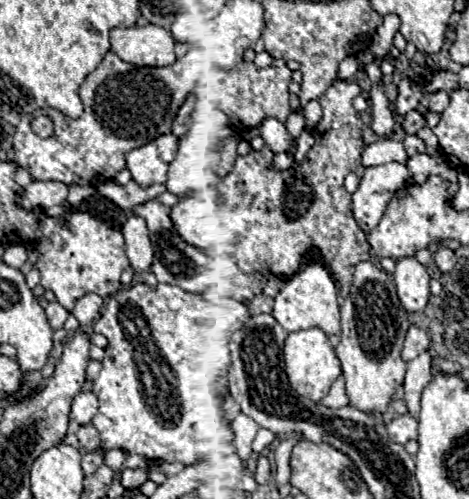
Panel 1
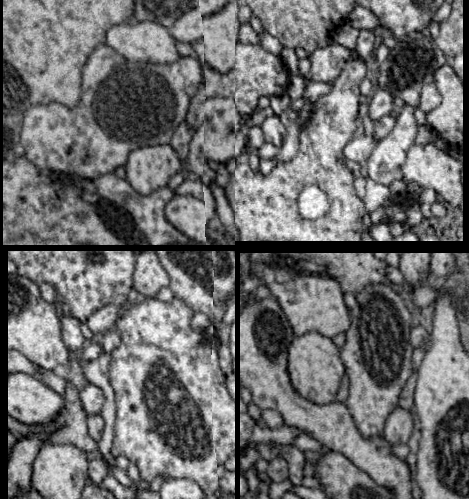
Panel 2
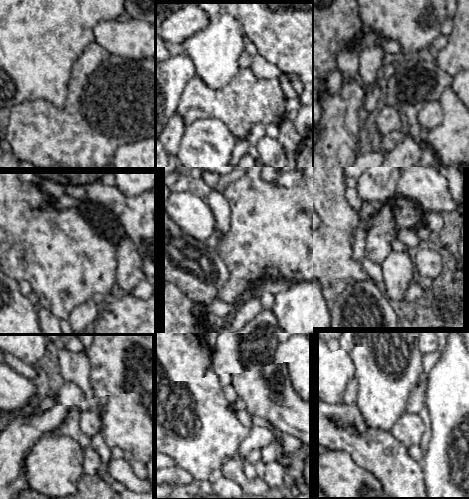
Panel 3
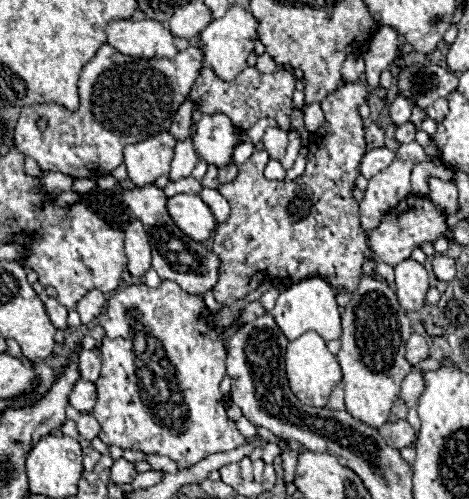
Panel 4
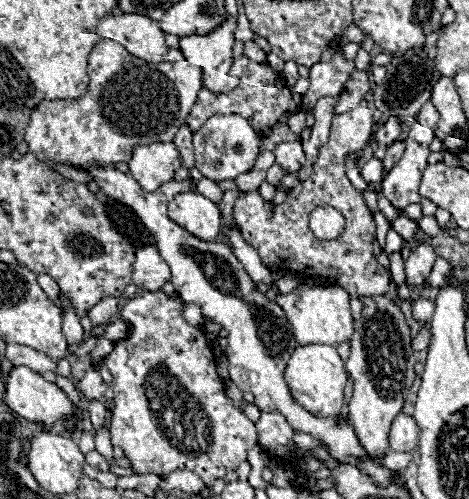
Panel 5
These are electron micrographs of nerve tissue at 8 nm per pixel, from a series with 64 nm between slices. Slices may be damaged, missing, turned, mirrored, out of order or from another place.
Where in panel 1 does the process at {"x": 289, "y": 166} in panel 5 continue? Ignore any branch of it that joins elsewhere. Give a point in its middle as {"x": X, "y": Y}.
{"x": 274, "y": 133}

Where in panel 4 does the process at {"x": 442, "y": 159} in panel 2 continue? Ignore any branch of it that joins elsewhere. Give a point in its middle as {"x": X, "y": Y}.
{"x": 444, "y": 194}

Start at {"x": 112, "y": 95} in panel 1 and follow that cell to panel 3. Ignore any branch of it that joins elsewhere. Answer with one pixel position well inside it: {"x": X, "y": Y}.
{"x": 112, "y": 102}

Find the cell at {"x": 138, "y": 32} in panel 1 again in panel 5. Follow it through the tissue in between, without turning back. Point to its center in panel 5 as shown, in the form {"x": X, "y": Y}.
{"x": 135, "y": 36}

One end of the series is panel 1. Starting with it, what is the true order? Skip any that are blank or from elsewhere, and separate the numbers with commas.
1, 4, 3, 2, 5

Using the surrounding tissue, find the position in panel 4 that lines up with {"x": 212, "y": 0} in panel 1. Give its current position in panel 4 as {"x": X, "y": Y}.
{"x": 214, "y": 5}

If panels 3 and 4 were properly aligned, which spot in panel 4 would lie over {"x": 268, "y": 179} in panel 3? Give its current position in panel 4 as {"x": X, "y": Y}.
{"x": 267, "y": 178}

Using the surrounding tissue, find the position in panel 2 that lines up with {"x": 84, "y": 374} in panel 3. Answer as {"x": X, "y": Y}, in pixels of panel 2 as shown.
{"x": 105, "y": 380}

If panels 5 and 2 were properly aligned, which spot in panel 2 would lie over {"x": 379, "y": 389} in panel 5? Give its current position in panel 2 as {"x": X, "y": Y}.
{"x": 375, "y": 380}

